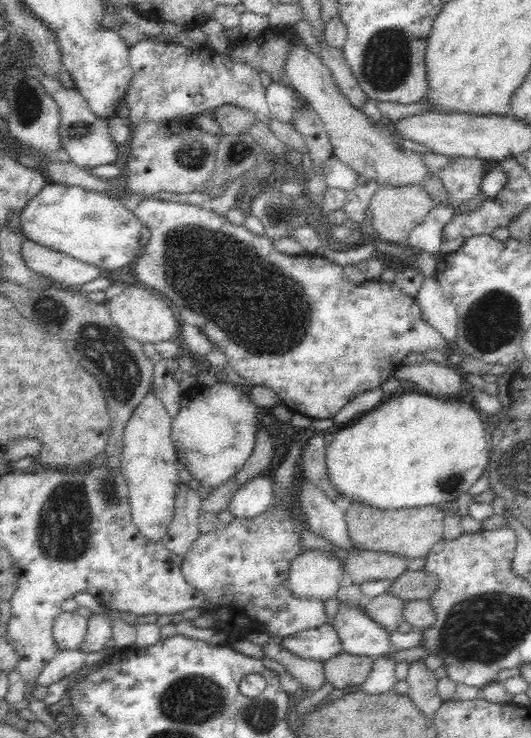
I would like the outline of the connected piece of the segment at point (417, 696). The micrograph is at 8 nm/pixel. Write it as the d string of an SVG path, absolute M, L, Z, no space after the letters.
M417 659L409 664L407 679L409 689L405 693L424 718L433 718L440 710L443 701L436 689L434 671L430 671L424 665L424 660Z

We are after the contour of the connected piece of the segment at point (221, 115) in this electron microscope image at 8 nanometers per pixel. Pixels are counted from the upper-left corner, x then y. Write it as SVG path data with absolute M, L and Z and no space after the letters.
M232 104L214 108L210 114L220 125L222 133L230 136L249 134L249 130L257 121L250 111Z

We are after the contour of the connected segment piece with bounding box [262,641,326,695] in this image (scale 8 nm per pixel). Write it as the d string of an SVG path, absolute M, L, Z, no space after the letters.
M278 641L262 645L264 656L284 664L286 672L297 678L302 690L308 690L309 694L318 692L318 688L324 684L325 676L323 662L304 659L282 648Z

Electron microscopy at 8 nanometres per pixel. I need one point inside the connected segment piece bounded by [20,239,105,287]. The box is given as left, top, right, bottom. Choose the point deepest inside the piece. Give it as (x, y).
(62, 268)

